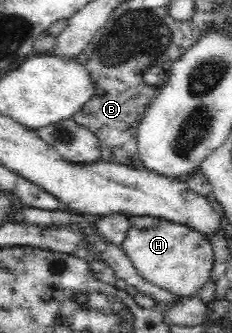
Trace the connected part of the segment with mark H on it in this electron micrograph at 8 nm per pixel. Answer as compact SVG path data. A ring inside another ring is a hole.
M136 217L131 220L121 248L146 281L182 298L195 296L202 286L211 281L214 262L211 243L196 230L182 224L152 217Z

